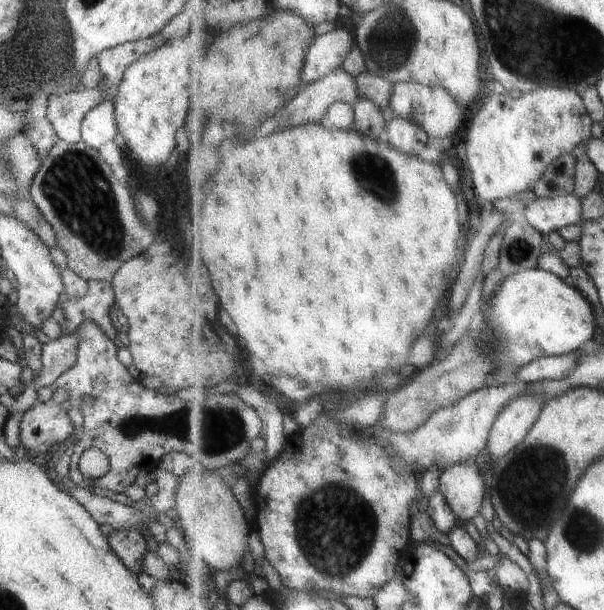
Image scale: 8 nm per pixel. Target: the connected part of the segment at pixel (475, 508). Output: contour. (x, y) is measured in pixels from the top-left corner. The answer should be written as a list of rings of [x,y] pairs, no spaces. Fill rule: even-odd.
[[[482,461],[455,464],[441,472],[439,490],[462,523],[473,521],[481,514],[485,496]]]

